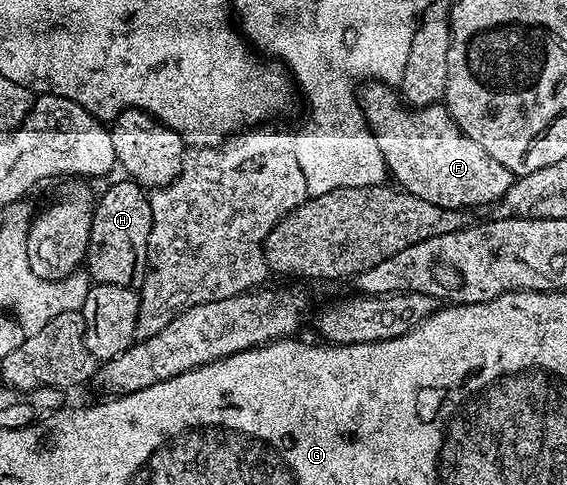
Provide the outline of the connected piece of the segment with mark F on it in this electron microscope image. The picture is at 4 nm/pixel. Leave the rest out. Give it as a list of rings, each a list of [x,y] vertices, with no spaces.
[[[369,83],[359,93],[361,109],[365,112],[365,122],[369,124],[369,130],[375,135],[379,143],[379,151],[385,160],[386,170],[394,177],[396,184],[405,192],[415,195],[419,199],[427,199],[427,203],[435,203],[435,207],[447,207],[448,209],[463,209],[472,211],[480,205],[492,206],[494,201],[511,187],[515,179],[503,163],[493,159],[491,155],[475,143],[461,128],[457,126],[457,120],[449,114],[444,104],[422,105],[420,107],[406,107],[398,90],[389,83]]]

